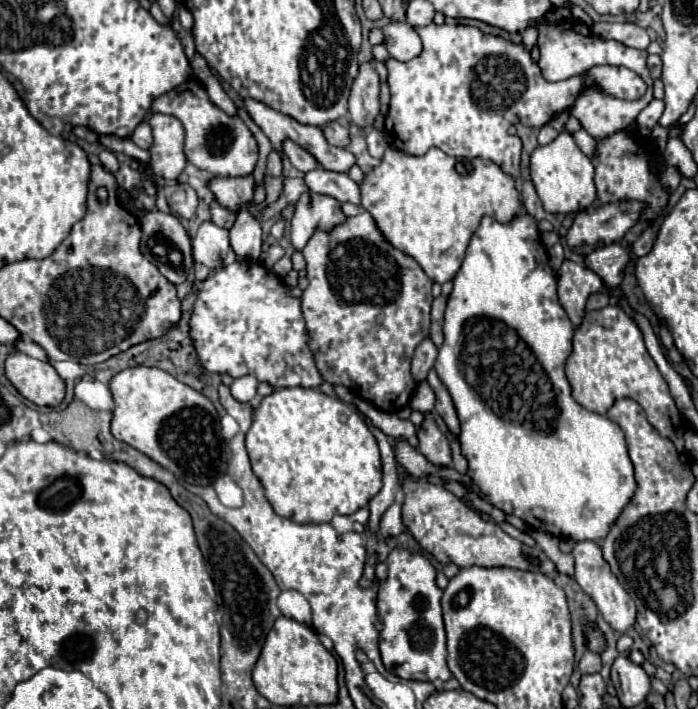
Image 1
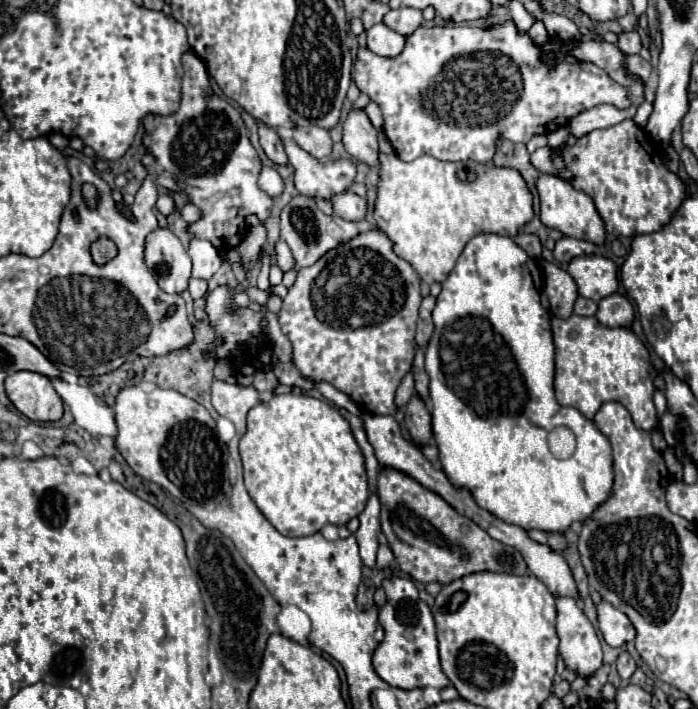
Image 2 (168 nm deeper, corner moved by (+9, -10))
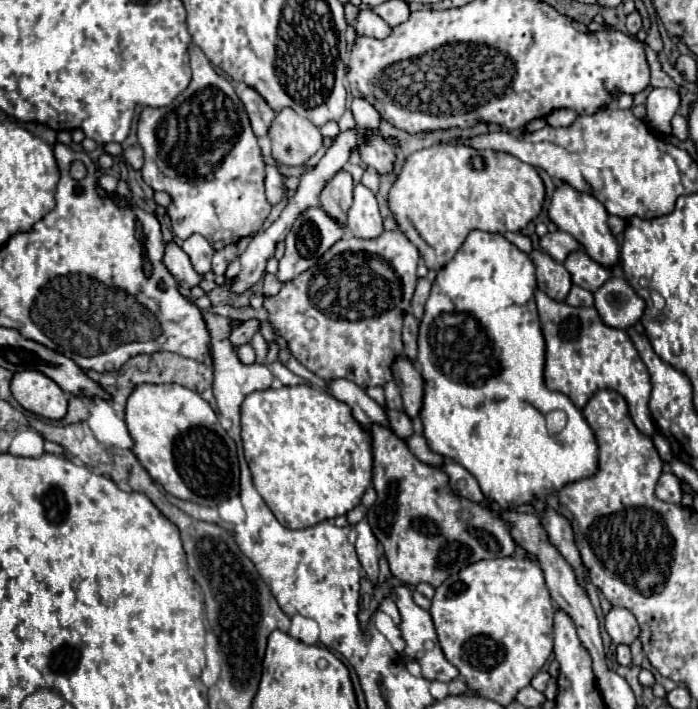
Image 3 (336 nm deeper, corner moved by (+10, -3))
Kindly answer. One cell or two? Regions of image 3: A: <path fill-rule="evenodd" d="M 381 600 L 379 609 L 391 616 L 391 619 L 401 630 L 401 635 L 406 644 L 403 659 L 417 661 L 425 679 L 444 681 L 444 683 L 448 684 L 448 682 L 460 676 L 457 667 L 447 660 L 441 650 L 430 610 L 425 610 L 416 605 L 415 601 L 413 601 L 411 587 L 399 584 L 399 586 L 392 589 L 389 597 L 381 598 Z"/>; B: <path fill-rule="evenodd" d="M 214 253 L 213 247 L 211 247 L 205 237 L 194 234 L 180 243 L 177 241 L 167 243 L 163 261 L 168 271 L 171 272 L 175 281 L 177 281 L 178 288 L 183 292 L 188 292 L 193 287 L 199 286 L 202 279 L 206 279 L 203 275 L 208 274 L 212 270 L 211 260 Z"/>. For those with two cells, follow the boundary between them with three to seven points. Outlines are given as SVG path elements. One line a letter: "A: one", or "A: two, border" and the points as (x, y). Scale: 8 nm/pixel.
A: two, border (390, 596), (389, 598), (396, 605), (400, 615), (398, 626)
B: two, border (180, 243), (180, 248), (186, 254), (192, 266), (202, 275)

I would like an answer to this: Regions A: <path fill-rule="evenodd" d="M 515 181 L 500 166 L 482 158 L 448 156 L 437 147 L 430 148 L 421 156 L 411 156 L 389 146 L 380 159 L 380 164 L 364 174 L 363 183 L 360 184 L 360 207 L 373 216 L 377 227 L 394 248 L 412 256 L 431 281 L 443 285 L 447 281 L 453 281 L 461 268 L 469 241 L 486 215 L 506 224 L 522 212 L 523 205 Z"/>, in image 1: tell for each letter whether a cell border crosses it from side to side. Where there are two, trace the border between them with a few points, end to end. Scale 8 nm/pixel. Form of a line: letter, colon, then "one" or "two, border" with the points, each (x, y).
A: one

